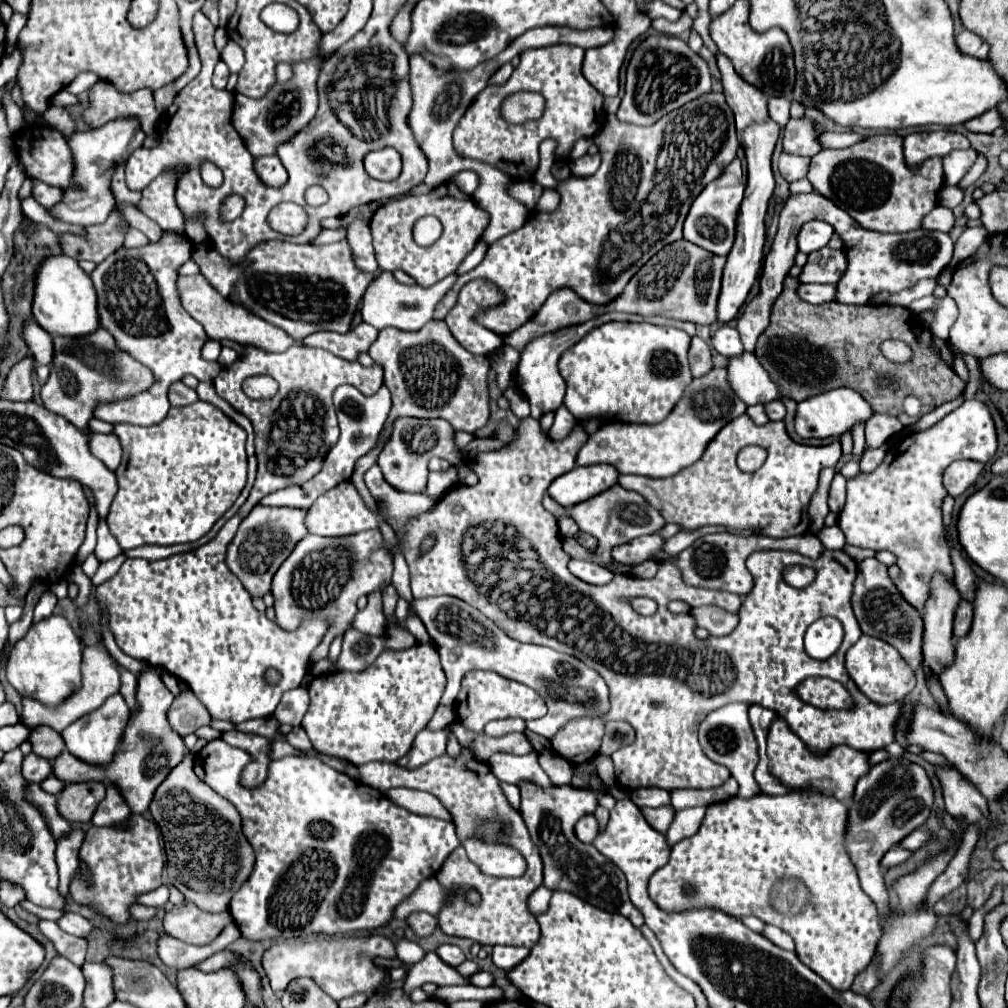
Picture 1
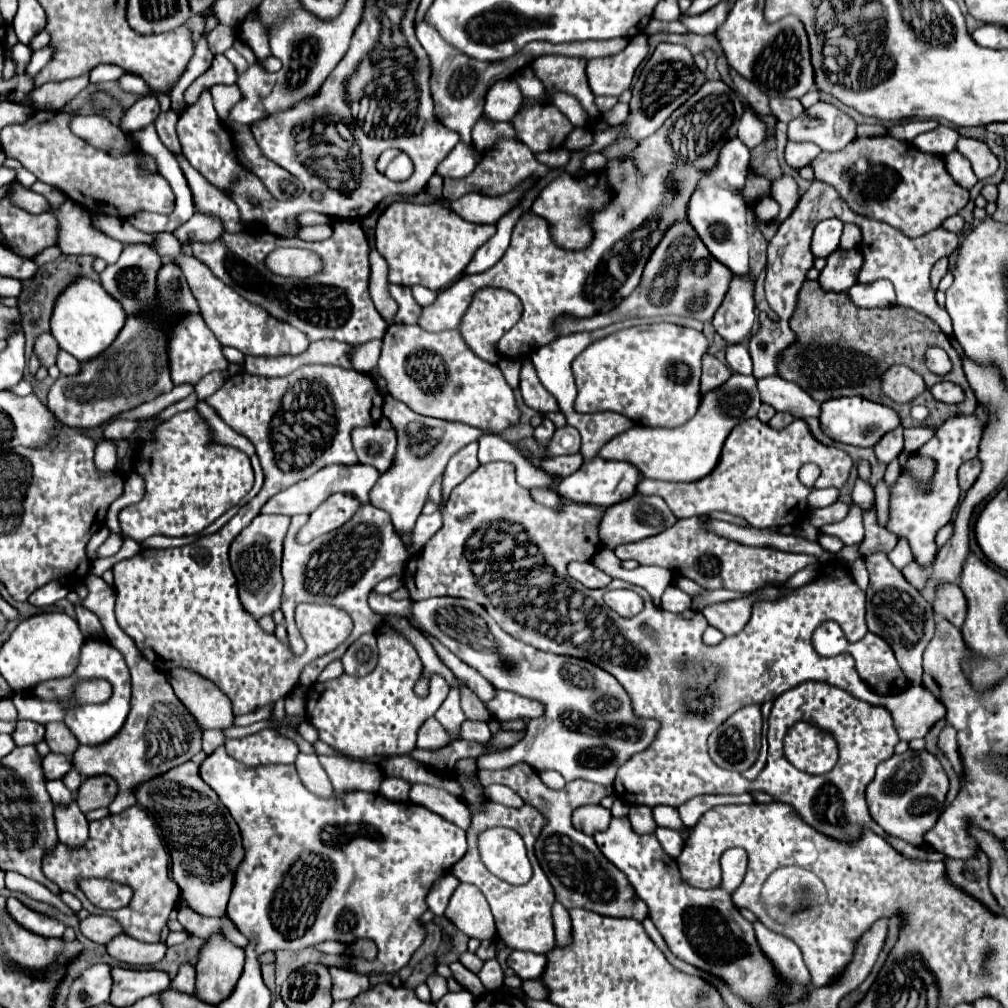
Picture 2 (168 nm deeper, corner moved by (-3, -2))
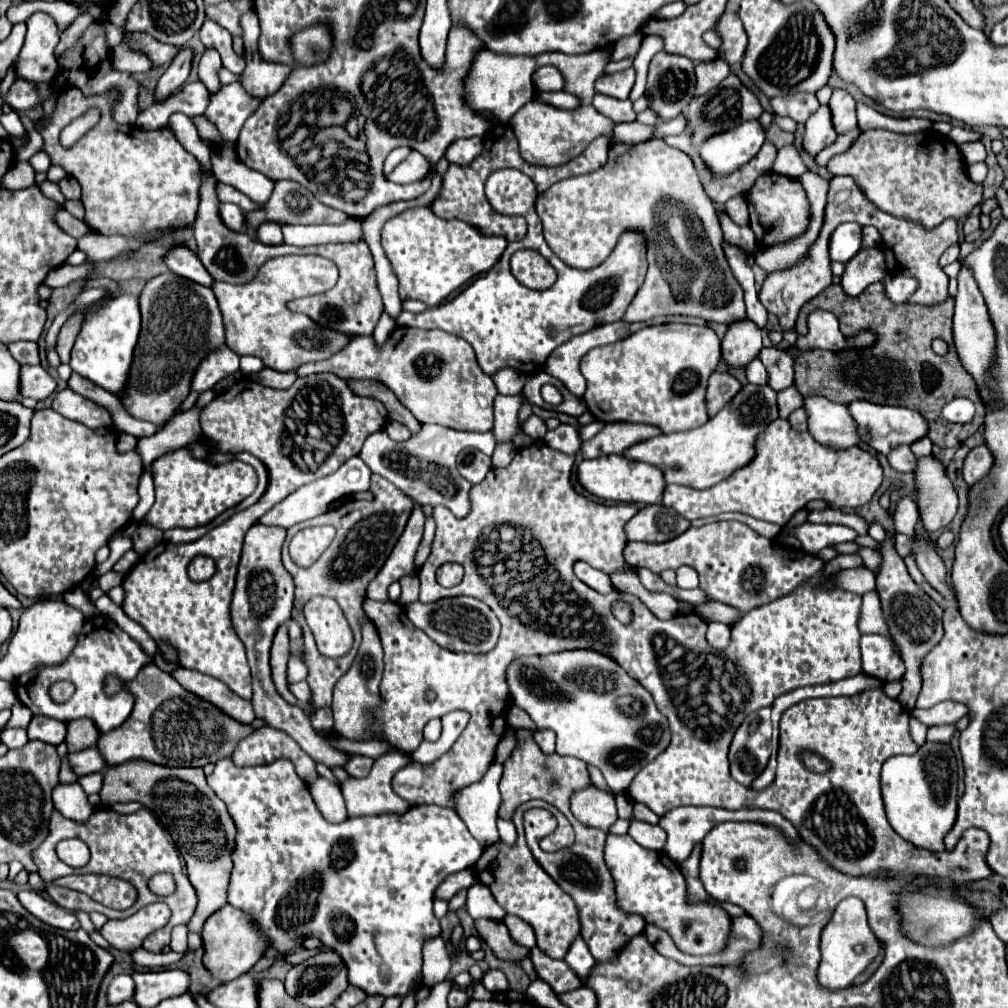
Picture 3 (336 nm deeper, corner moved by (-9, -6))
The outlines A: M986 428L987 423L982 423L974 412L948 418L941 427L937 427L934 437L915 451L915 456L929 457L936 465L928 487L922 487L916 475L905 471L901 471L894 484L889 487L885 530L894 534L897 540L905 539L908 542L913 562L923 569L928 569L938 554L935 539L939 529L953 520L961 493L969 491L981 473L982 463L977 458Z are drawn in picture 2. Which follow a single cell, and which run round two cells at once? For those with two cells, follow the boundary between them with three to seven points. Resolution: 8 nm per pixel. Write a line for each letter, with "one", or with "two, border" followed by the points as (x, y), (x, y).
A: two, border (976, 458), (967, 459), (957, 469), (956, 482), (961, 492)

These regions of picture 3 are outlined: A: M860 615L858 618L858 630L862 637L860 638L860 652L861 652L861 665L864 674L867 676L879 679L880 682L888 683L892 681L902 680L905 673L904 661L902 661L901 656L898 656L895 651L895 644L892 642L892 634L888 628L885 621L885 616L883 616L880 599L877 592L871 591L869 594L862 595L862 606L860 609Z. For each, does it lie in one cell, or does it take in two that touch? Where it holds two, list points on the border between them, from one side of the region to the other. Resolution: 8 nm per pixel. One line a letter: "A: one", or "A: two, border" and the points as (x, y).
A: two, border (862, 634), (876, 633), (890, 638)

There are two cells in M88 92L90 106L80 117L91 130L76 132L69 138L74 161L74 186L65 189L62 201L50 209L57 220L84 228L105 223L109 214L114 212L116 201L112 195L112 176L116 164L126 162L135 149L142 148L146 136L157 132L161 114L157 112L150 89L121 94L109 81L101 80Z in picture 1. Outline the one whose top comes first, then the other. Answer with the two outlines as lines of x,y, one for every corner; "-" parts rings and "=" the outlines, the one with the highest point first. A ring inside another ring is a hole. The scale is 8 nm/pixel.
98,81
88,91
90,106
81,114
81,119
90,128
98,128
119,117
136,117
142,132
148,136
158,130
160,112
157,112
154,95
150,89
121,94
109,81
=
119,117
108,121
102,127
79,131
70,136
70,149
73,153
74,186
63,191
62,201
50,209
52,216
68,224
84,228
105,223
109,214
114,212
116,201
112,195
112,176
116,164
126,162
129,156
143,146
146,134
136,117

